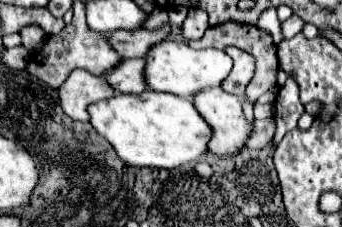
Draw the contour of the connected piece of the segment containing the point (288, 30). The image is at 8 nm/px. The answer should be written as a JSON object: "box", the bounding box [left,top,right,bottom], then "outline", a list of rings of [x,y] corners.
{"box":[283,16,305,38],"outline":[[[291,16],[289,20],[285,20],[283,24],[283,34],[285,34],[285,38],[293,38],[295,34],[299,34],[301,30],[303,30],[303,26],[305,26],[305,22],[299,18],[299,16]]]}

